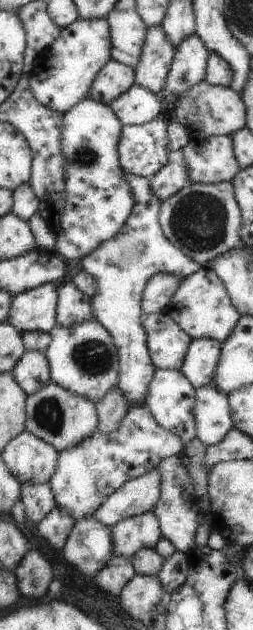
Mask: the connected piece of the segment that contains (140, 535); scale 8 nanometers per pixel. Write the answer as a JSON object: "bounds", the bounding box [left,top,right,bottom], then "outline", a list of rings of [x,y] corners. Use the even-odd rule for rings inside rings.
{"bounds":[110,509,161,559],"outline":[[[152,509],[140,515],[124,517],[110,527],[113,555],[129,559],[138,549],[153,549],[161,539],[158,521]]]}

